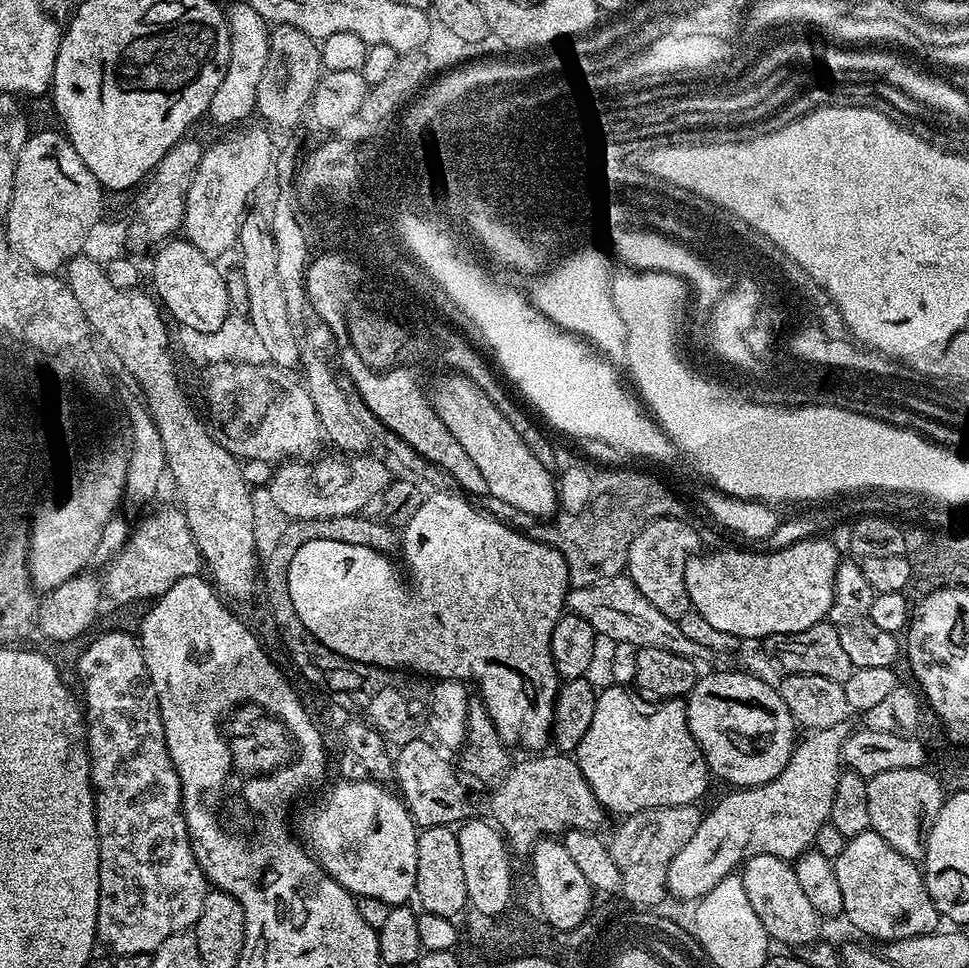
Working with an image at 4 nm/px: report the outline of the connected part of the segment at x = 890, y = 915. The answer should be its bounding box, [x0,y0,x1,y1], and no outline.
[835,830,942,942]

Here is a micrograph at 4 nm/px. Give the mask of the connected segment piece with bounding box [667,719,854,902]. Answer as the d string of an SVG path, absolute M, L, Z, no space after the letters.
M851 719L838 722L824 730L813 729L807 733L792 749L791 757L782 773L768 783L758 787L733 789L718 801L708 813L700 819L694 837L674 856L667 870L668 892L689 902L706 895L722 880L731 875L745 860L758 854L773 854L783 860L792 862L807 851L814 843L821 826L829 821L830 807L833 806L834 791L843 765L844 742L854 731Z

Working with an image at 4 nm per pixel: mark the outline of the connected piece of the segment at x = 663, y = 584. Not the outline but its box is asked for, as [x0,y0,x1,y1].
[626,516,700,622]

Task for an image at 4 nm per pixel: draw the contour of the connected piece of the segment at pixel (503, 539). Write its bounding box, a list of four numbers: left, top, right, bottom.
[288,491,570,753]

